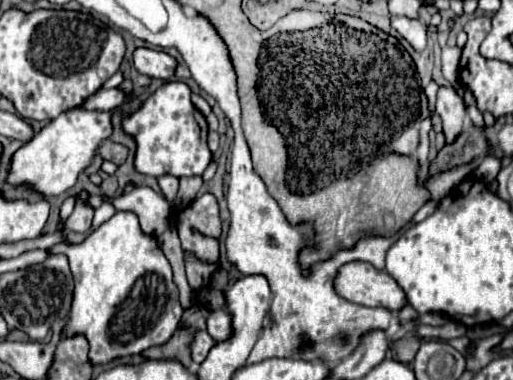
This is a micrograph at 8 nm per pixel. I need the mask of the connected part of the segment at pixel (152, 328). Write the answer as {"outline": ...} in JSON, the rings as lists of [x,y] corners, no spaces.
{"outline":[[[117,211],[109,221],[105,221],[103,225],[99,225],[99,227],[97,227],[97,229],[95,229],[95,231],[93,231],[83,243],[79,243],[79,245],[70,246],[60,243],[48,248],[47,252],[53,255],[65,253],[65,255],[69,257],[71,273],[73,273],[73,279],[75,279],[75,291],[73,291],[71,317],[69,317],[69,321],[67,321],[67,325],[65,325],[65,335],[79,335],[79,333],[81,333],[81,335],[87,337],[87,341],[89,341],[89,345],[91,345],[91,351],[89,351],[89,359],[91,359],[91,363],[107,363],[107,361],[117,359],[117,357],[139,355],[139,351],[149,349],[149,347],[153,347],[153,345],[161,345],[161,343],[165,343],[165,341],[173,335],[175,327],[179,325],[181,313],[183,313],[183,307],[179,305],[177,285],[175,285],[175,281],[173,281],[173,271],[171,271],[171,265],[169,265],[165,253],[159,249],[157,239],[155,239],[153,235],[147,235],[147,233],[141,231],[141,227],[139,227],[139,219],[137,219],[137,215],[135,215],[133,211]]]}

